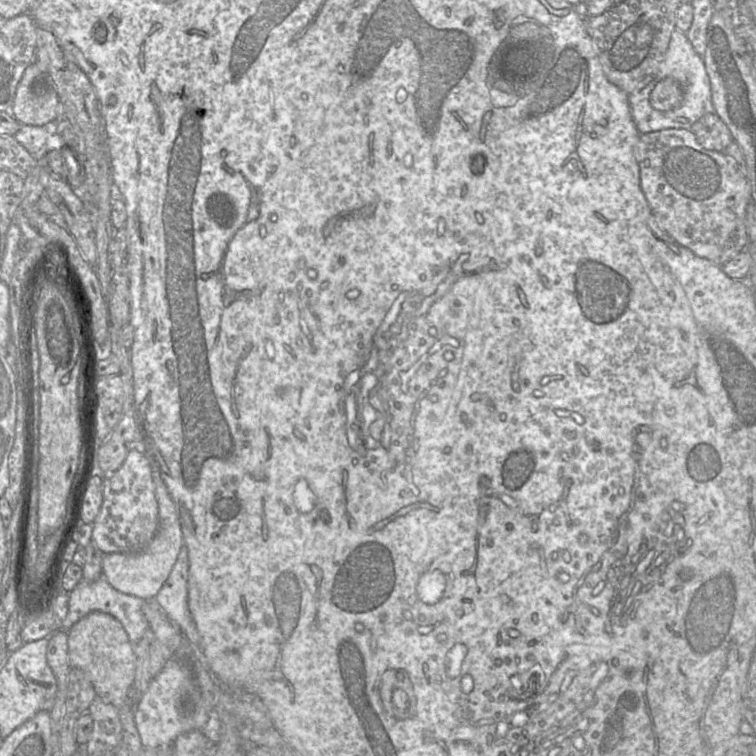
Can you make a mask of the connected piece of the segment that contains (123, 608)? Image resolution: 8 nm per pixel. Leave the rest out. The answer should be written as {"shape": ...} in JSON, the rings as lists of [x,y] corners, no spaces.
{"shape":[[[103,573],[97,580],[92,582],[81,580],[69,593],[68,613],[62,630],[68,631],[76,622],[90,612],[100,611],[110,614],[120,621],[131,643],[134,644],[149,630],[148,622],[142,613],[142,605],[144,602],[144,599],[122,593],[113,588]]]}

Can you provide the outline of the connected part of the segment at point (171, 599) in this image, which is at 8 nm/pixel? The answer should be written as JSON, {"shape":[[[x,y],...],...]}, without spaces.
{"shape":[[[183,544],[168,578],[154,597],[154,601],[177,624],[189,644],[199,645],[199,634],[188,607],[188,572],[188,553]]]}

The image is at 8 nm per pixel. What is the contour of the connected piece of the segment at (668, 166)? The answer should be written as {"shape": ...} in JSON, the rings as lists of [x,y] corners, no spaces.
{"shape":[[[663,129],[640,134],[636,144],[640,186],[659,228],[682,246],[719,266],[746,251],[749,237],[746,208],[751,202],[751,187],[736,160],[723,153],[705,149],[689,129]]]}

